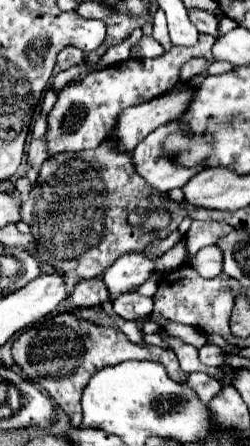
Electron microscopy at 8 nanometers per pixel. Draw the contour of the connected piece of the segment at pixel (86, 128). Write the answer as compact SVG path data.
M199 35L197 45L193 47L171 47L171 51L155 59L129 57L127 61L121 61L117 65L93 71L81 81L69 83L59 93L59 99L47 119L47 155L53 157L53 153L77 153L83 149L95 149L101 141L107 139L117 121L117 115L125 107L141 105L173 89L179 81L179 67L185 61L203 55L207 61L213 61L213 43L215 37Z

